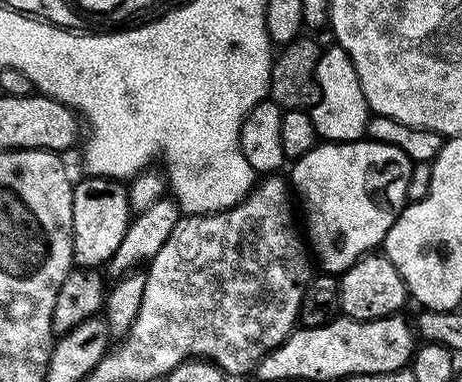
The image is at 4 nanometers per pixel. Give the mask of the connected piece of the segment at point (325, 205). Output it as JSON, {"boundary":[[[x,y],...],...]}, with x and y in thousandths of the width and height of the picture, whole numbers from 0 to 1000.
{"boundary":[[[801,366],[699,372],[684,377],[660,408],[636,416],[632,435],[639,437],[632,440],[630,455],[626,453],[626,476],[652,531],[654,558],[656,550],[665,558],[660,602],[669,615],[671,652],[688,694],[693,686],[699,694],[693,699],[719,723],[740,717],[775,675],[827,647],[842,597],[851,597],[866,555],[885,526],[881,495],[890,487],[894,427],[885,408],[877,408],[877,398],[868,398],[868,387],[851,387],[851,377]]]}

